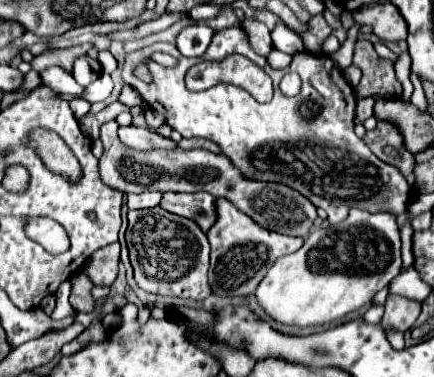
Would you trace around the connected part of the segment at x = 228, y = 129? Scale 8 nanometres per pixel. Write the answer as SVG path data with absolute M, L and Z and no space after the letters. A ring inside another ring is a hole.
M238 26L218 30L218 34L214 34L214 38L212 38L212 44L204 52L204 56L200 56L200 60L208 60L208 62L218 60L220 62L230 54L246 56L254 64L260 64L264 68L264 72L272 78L274 98L268 104L256 102L254 98L250 98L250 94L244 88L234 86L234 84L214 84L212 88L208 88L204 92L190 92L184 84L184 76L190 70L190 66L194 66L198 62L198 58L182 56L178 52L178 48L174 44L168 44L168 42L160 42L160 44L154 44L150 48L144 48L144 50L130 52L126 56L126 62L124 62L124 68L122 68L122 80L126 84L134 86L142 94L142 98L150 104L150 108L162 112L168 120L168 126L178 130L184 138L196 138L198 136L198 138L208 138L208 140L216 142L222 148L222 154L230 158L230 162L242 172L244 178L260 180L260 182L278 182L278 184L286 184L286 186L294 188L296 192L306 196L316 208L324 208L328 218L330 218L330 224L338 224L338 222L346 220L348 210L352 206L362 208L362 210L372 210L372 212L388 210L388 212L398 212L398 214L406 210L406 204L412 198L412 186L404 180L404 176L400 176L398 168L392 168L390 164L378 160L370 152L370 148L364 144L364 140L354 134L356 98L352 94L352 88L348 84L340 82L340 78L344 78L344 76L342 76L342 70L338 70L338 66L334 64L332 58L314 56L310 52L296 54L290 68L286 68L286 70L292 70L292 72L300 74L302 92L296 98L288 100L278 88L278 84L280 84L286 70L272 70L268 66L266 58L256 56L252 52L252 48L248 48L248 40L244 36L244 30L240 30ZM158 50L174 54L174 58L178 58L178 66L176 68L162 68L160 64L156 64L152 60L152 52L158 52ZM142 60L150 60L150 72L154 74L154 84L144 84L142 80L138 80L132 74L132 68Z

